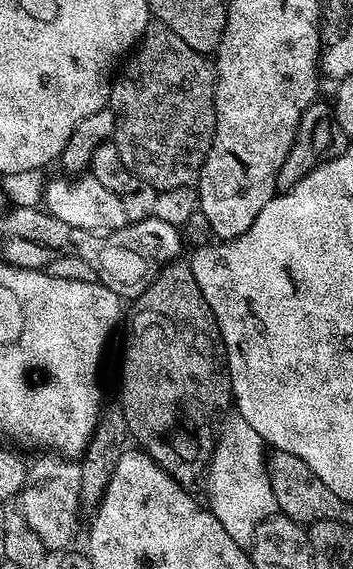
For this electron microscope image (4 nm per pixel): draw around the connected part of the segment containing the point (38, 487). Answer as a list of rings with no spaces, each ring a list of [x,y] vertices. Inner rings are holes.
[[[43,452],[27,468],[27,481],[23,483],[17,502],[27,523],[37,536],[41,536],[48,551],[63,552],[68,549],[71,537],[79,526],[81,507],[81,468],[79,462],[58,452]]]

